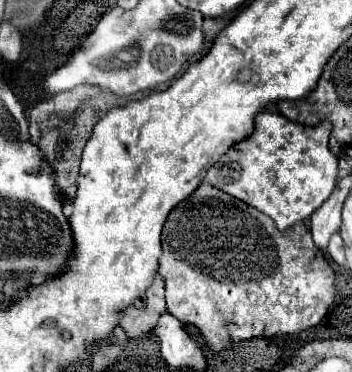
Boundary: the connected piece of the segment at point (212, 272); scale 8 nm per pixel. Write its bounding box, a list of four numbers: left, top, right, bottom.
[160,182,334,352]

